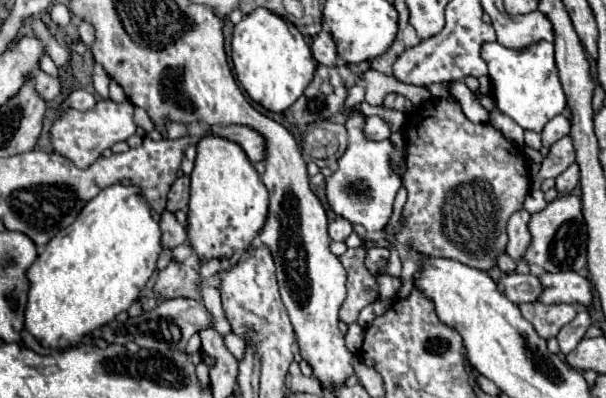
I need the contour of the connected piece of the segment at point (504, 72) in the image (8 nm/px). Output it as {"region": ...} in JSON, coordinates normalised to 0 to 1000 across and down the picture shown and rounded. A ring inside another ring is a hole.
{"region":[[[815,103],[815,108],[799,108],[792,138],[805,158],[805,188],[812,204],[812,234],[822,279],[838,289],[861,324],[894,329],[901,304],[908,304],[911,294],[931,279],[934,244],[914,158],[911,108],[888,103],[865,123],[838,123]]]}

